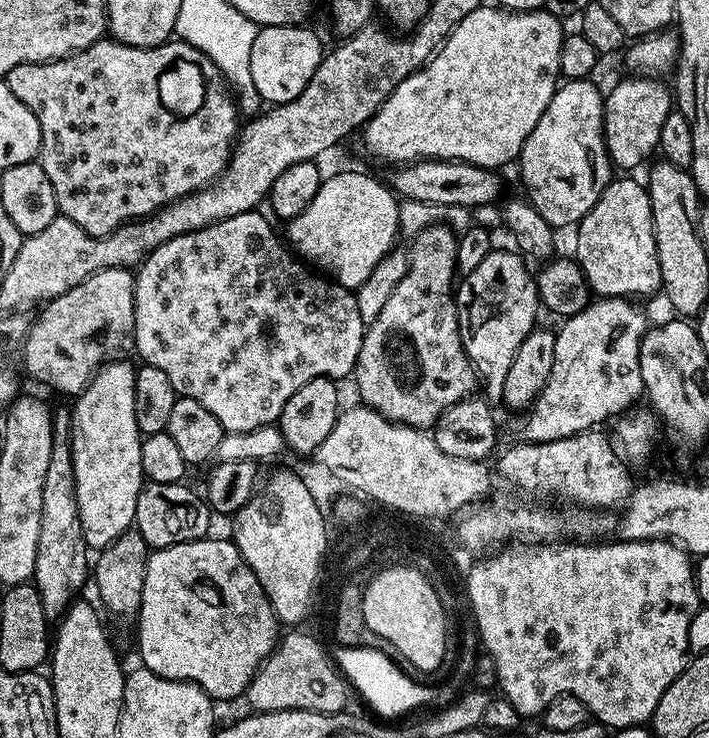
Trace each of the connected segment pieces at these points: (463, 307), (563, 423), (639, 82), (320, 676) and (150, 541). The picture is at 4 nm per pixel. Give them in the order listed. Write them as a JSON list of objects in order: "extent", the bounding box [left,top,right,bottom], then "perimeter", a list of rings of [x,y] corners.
[{"extent":[454,251,542,402],"perimeter":[[[511,251],[488,252],[486,258],[482,258],[482,262],[478,262],[478,266],[474,266],[474,270],[467,272],[459,281],[454,292],[456,317],[460,323],[460,341],[476,370],[477,377],[482,381],[482,388],[484,384],[483,395],[492,402],[499,401],[503,397],[506,370],[510,370],[510,362],[514,362],[514,354],[518,354],[518,346],[522,346],[526,334],[530,334],[532,329],[537,327],[536,311],[541,311],[542,308],[540,295],[536,293],[533,273],[531,271],[528,273],[528,268],[524,265],[525,257],[519,251]]]},{"extent":[519,296,650,444],"perimeter":[[[623,296],[596,298],[578,314],[567,317],[561,323],[564,324],[561,328],[555,329],[554,366],[550,366],[550,378],[546,386],[536,397],[532,407],[523,413],[524,421],[520,424],[519,436],[521,441],[530,444],[550,442],[595,429],[603,425],[600,424],[603,420],[611,421],[631,409],[639,396],[641,399],[644,384],[639,370],[639,346],[650,327],[650,321],[636,304],[639,303]]]},{"extent":[604,74,674,168],"perimeter":[[[639,74],[625,75],[625,80],[620,80],[604,96],[604,141],[608,147],[608,156],[612,159],[613,165],[620,168],[636,168],[643,160],[651,161],[654,153],[659,149],[662,138],[662,125],[666,118],[674,110],[674,96],[664,85],[665,81],[651,76]]]},{"extent":[246,630,349,712],"perimeter":[[[288,630],[281,635],[276,648],[264,659],[246,693],[249,709],[257,712],[274,710],[318,710],[342,712],[349,707],[349,685],[330,652],[314,637],[302,630]]]},{"extent":[134,482,214,549],"perimeter":[[[148,482],[141,488],[134,528],[142,534],[149,549],[169,548],[191,540],[203,540],[209,535],[208,527],[212,524],[214,513],[209,508],[207,499],[186,485],[184,482],[178,484]]]}]

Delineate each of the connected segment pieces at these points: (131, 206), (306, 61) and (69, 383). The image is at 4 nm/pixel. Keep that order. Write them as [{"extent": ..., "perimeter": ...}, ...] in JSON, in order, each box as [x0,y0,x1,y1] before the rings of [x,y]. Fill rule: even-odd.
[{"extent":[6,38,238,236],"perimeter":[[[105,38],[94,42],[94,46],[61,60],[14,66],[14,70],[10,70],[7,74],[6,83],[10,86],[10,90],[14,90],[14,98],[18,98],[18,102],[22,102],[32,111],[34,118],[38,118],[38,126],[42,133],[38,163],[42,166],[42,170],[46,170],[46,178],[50,178],[54,186],[59,215],[70,218],[70,222],[78,222],[78,226],[82,226],[82,230],[86,230],[86,234],[91,236],[109,236],[124,224],[150,216],[165,204],[173,204],[176,200],[182,200],[202,188],[207,188],[223,174],[228,167],[228,159],[232,157],[232,149],[238,135],[237,101],[212,59],[202,54],[202,50],[185,44],[179,38],[173,38],[168,43],[153,48],[135,48]]]},{"extent":[250,26,325,106],"perimeter":[[[308,26],[261,27],[254,38],[254,46],[250,46],[250,78],[254,78],[261,101],[275,106],[298,98],[298,94],[306,90],[306,82],[314,78],[314,70],[318,70],[325,51],[325,45],[320,45],[319,34],[311,32]]]},{"extent":[22,268,136,398],"perimeter":[[[107,268],[101,272],[96,272],[90,278],[83,280],[78,286],[74,286],[66,294],[62,294],[58,298],[47,301],[39,309],[40,317],[34,320],[31,328],[28,331],[28,336],[25,337],[22,349],[22,368],[25,373],[27,371],[40,384],[49,384],[52,388],[57,388],[60,392],[65,392],[69,398],[75,398],[80,395],[82,390],[86,390],[89,382],[96,377],[96,373],[100,371],[105,362],[111,362],[117,358],[125,355],[124,351],[127,348],[131,349],[134,344],[134,337],[136,335],[136,323],[134,322],[134,290],[136,289],[136,277],[127,268]]]}]

